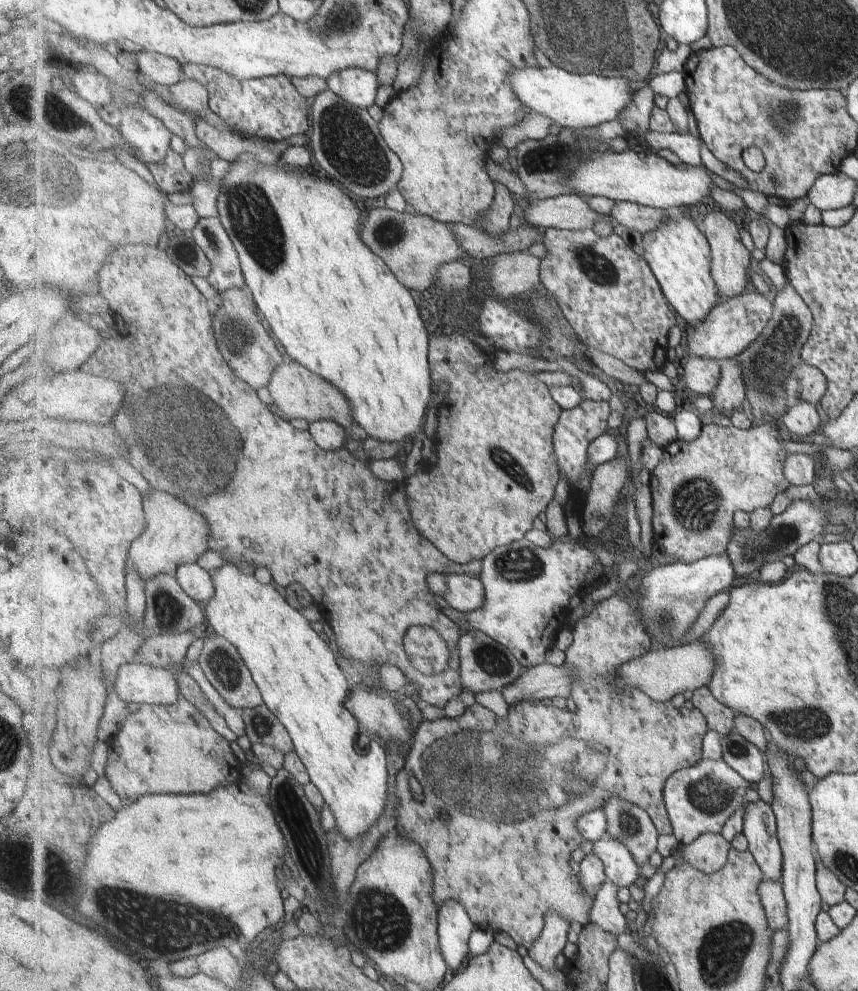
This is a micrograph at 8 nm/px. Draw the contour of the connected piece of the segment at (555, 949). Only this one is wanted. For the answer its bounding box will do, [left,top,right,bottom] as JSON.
[529,914,568,973]

